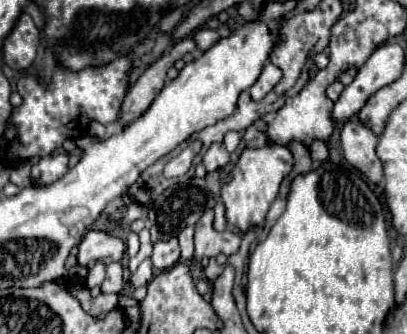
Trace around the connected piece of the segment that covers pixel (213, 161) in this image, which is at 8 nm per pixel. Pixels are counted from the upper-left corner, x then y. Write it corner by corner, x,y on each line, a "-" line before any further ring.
215,143
207,149
207,153
203,155
203,165
207,167
207,171
215,171
221,169
229,163
229,151
225,149
223,143

